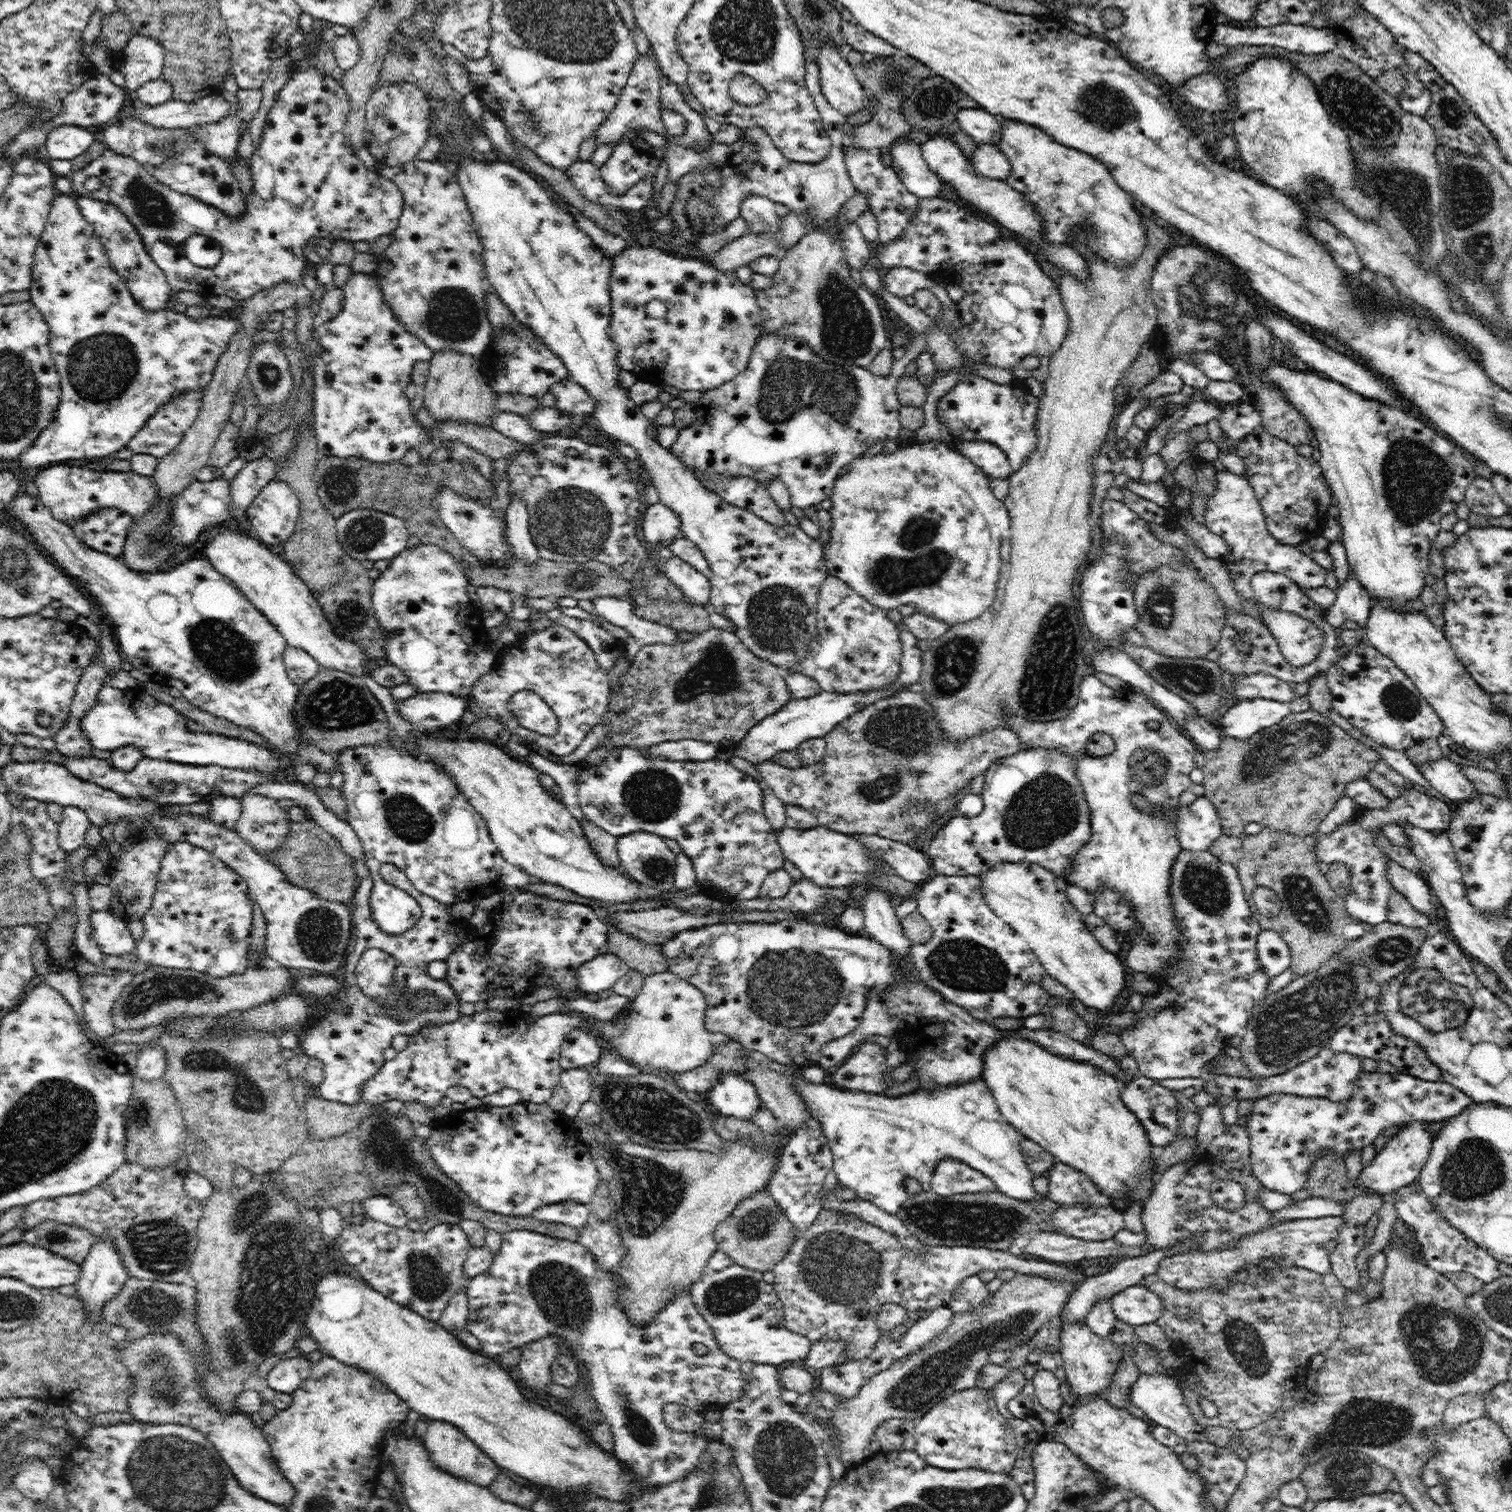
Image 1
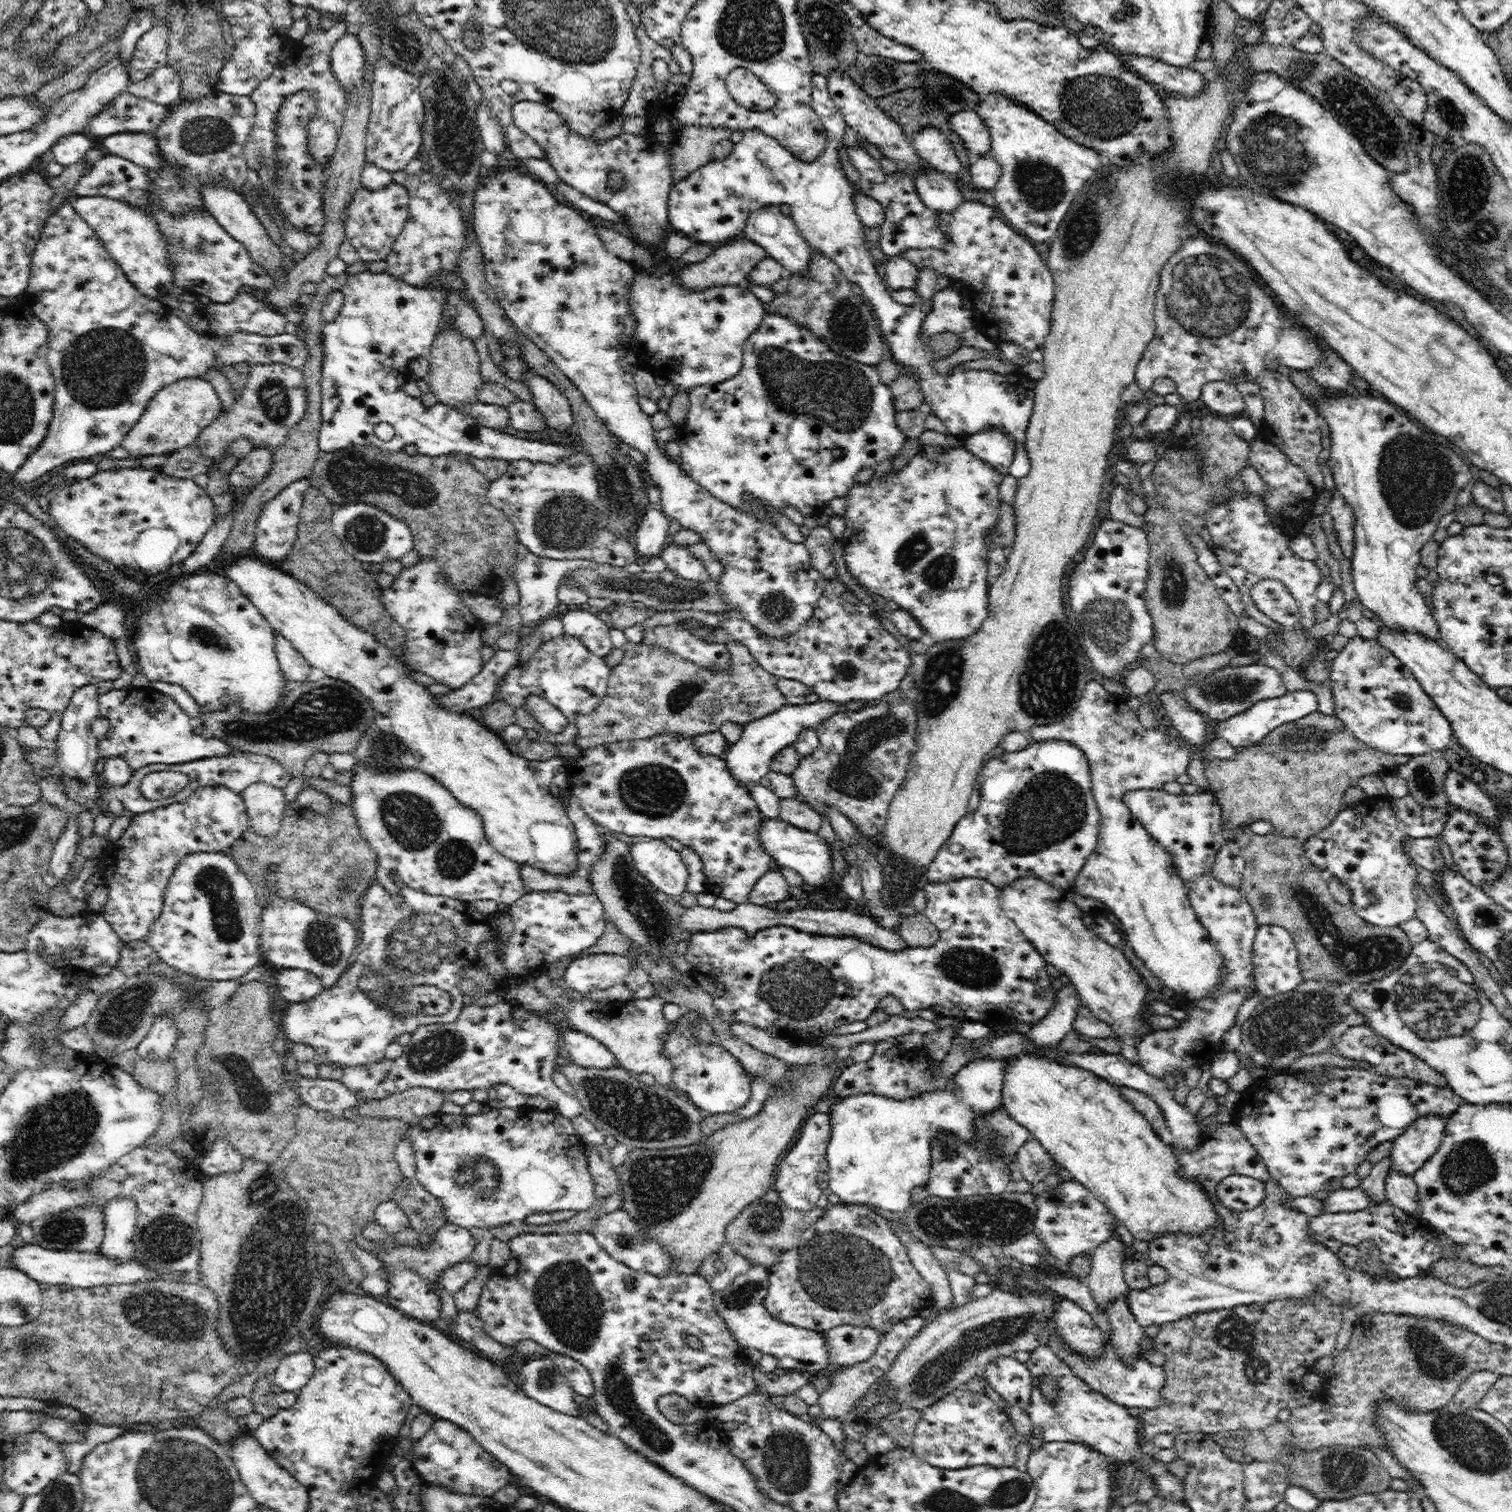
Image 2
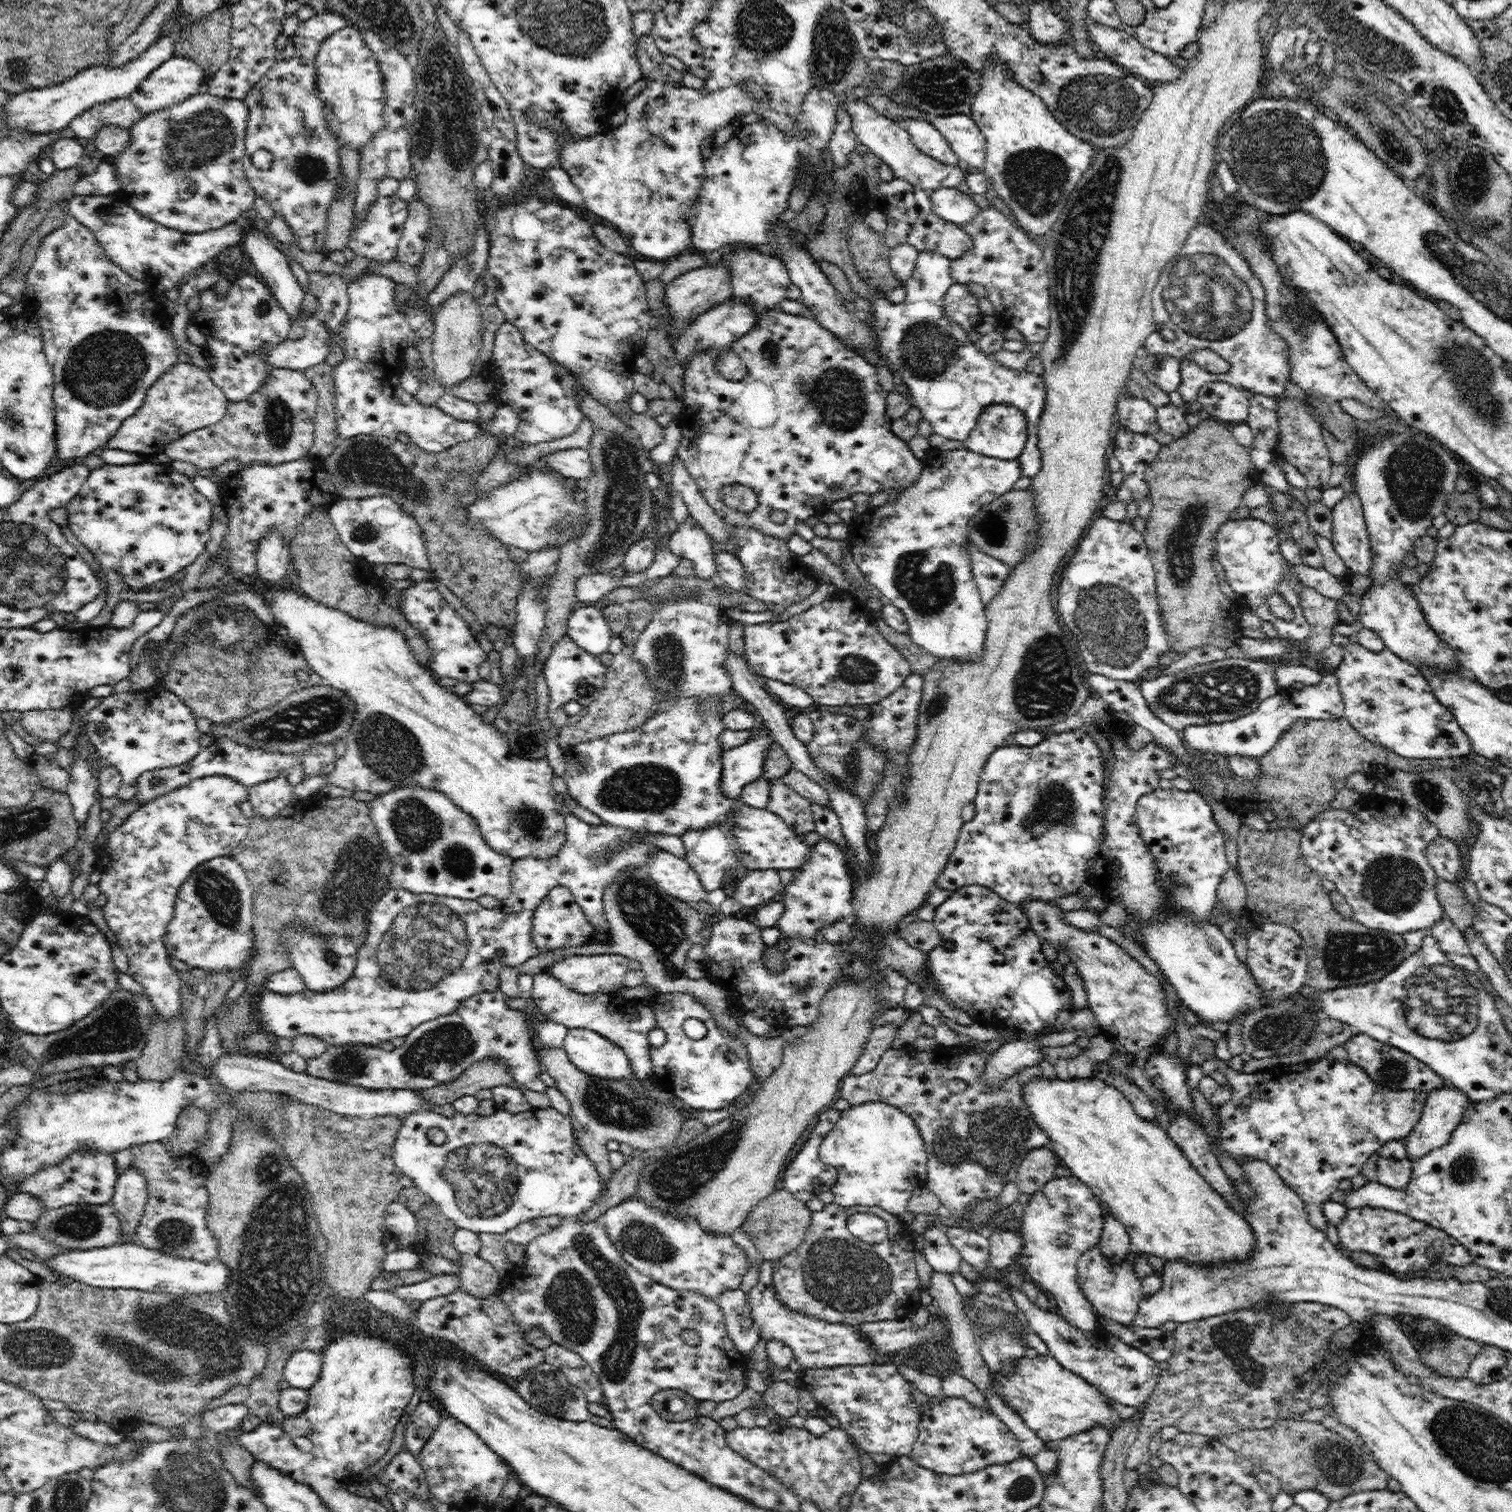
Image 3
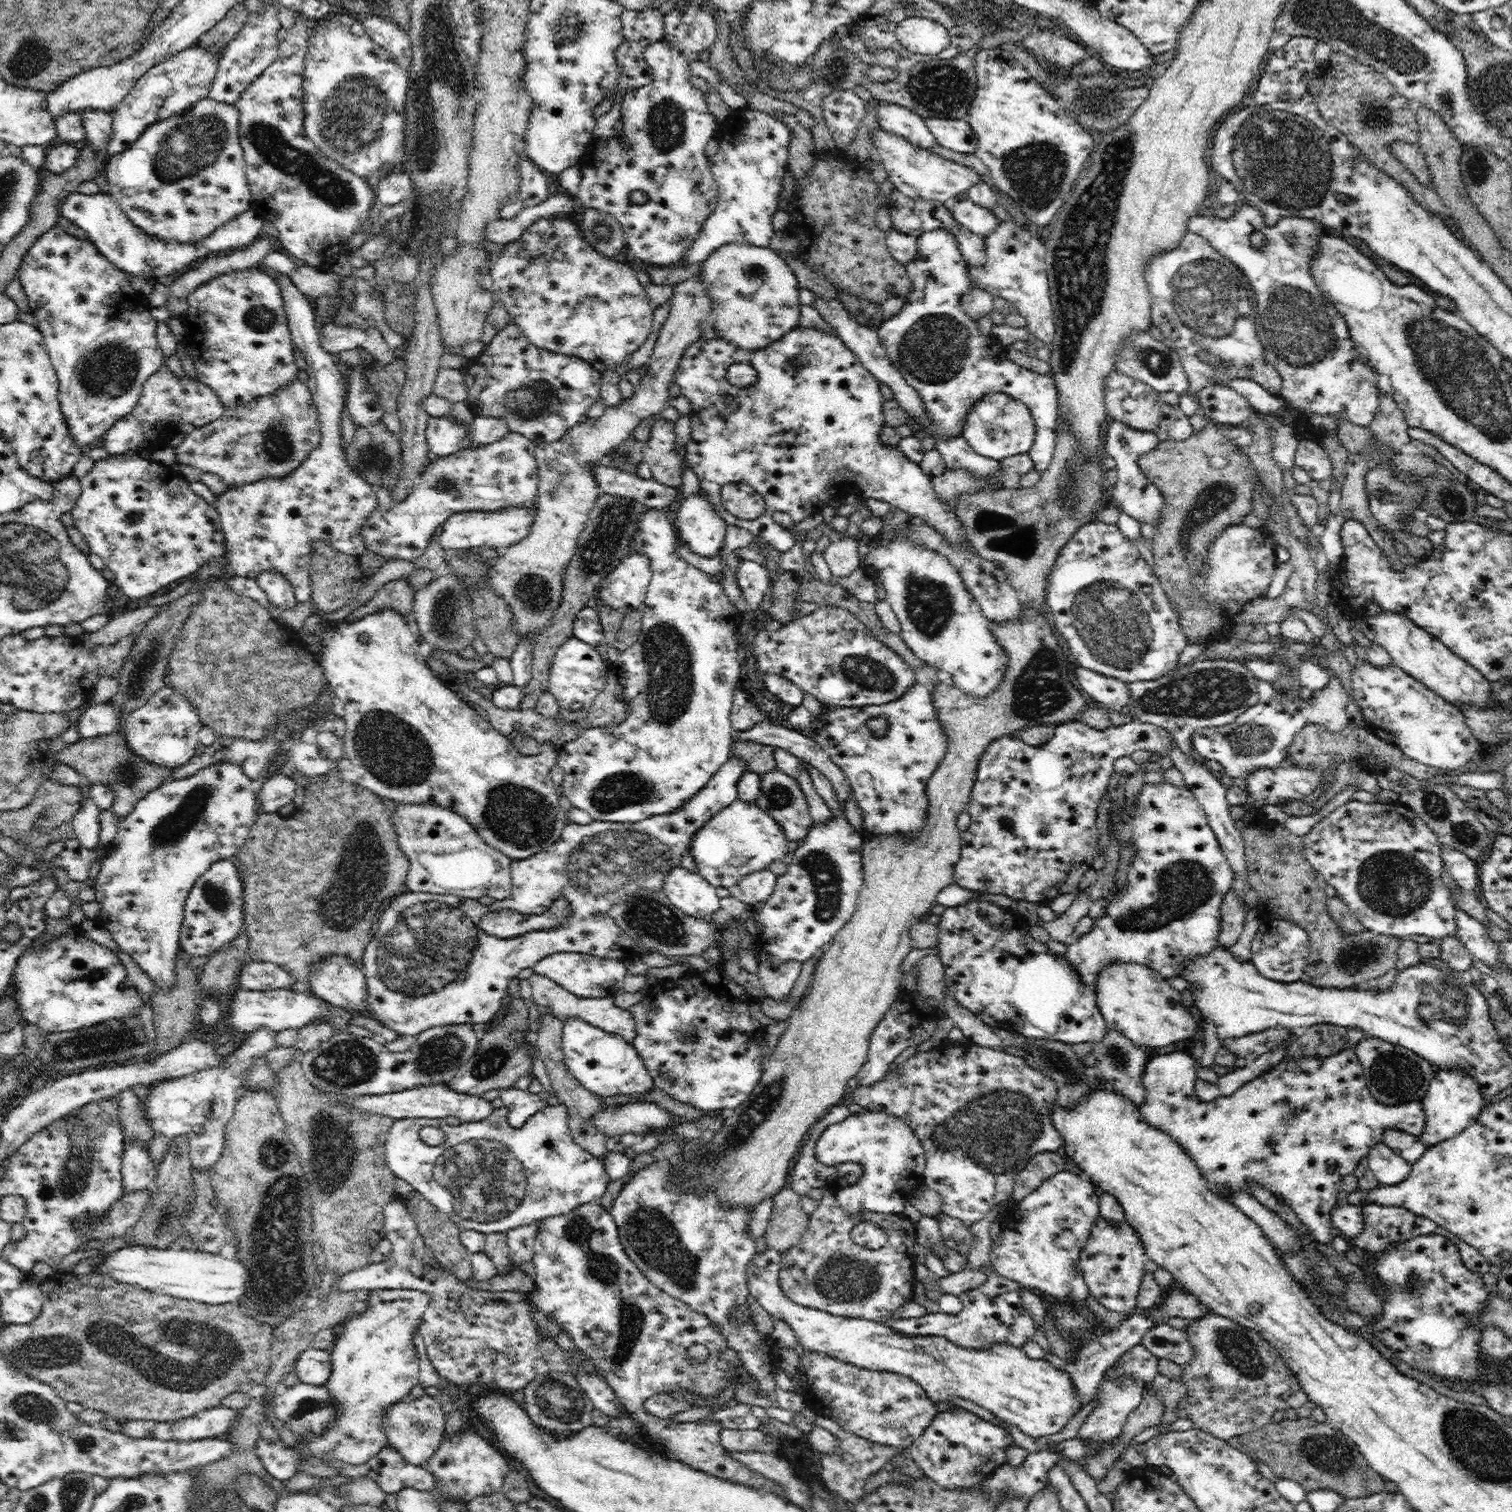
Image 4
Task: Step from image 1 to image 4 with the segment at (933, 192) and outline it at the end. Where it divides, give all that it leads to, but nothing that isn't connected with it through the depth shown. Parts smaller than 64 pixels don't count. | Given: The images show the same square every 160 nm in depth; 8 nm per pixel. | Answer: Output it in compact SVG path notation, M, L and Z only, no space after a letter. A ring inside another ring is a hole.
M954 198L947 201L945 206L950 209L950 213L952 213L952 217L956 221L974 234L985 237L986 234L994 232L996 226L998 226L999 219L990 209L974 204L969 198L963 200L956 200Z

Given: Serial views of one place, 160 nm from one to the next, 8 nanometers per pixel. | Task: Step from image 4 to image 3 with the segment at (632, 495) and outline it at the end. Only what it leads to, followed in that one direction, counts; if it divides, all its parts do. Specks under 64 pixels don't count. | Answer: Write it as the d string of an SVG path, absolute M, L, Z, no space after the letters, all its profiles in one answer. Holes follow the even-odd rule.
M582 448L558 450L552 454L546 454L544 457L549 466L558 471L561 476L572 478L582 484L586 478L590 478L594 474L590 453Z

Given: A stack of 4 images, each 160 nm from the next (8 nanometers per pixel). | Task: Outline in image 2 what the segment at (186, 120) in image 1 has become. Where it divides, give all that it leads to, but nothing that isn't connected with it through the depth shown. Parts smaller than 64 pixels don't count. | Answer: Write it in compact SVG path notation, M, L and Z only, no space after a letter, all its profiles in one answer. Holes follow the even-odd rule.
M126 90L88 121L85 133L93 138L116 132L152 133L170 111L171 106L138 98Z

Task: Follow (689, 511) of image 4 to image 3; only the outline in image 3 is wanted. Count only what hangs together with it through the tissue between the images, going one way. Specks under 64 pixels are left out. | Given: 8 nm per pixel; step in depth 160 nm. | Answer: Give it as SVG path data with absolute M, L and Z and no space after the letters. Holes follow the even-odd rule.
M690 516L677 529L672 533L668 549L680 556L680 560L691 560L696 577L715 577L714 546L710 536Z

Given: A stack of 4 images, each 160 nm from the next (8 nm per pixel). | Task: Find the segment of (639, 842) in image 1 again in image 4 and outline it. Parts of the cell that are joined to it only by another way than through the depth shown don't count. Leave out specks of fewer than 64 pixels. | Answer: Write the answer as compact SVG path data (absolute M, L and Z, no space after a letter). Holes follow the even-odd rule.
M681 866L670 870L663 891L666 896L690 916L708 918L720 908L720 897L698 871L690 872Z

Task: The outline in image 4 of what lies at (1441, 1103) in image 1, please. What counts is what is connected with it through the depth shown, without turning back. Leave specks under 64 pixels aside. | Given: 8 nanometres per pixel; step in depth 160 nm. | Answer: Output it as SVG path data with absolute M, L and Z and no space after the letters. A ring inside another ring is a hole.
M1346 1044L1345 1047L1335 1055L1325 1057L1305 1056L1298 1058L1284 1057L1278 1064L1270 1067L1267 1071L1260 1073L1258 1078L1246 1082L1242 1088L1236 1090L1234 1094L1230 1096L1220 1095L1218 1098L1211 1100L1210 1102L1204 1102L1195 1095L1195 1089L1193 1085L1193 1059L1190 1053L1185 1051L1171 1052L1165 1054L1158 1054L1153 1058L1149 1058L1146 1068L1144 1068L1144 1074L1142 1074L1143 1085L1146 1089L1146 1098L1139 1106L1139 1111L1143 1114L1143 1117L1156 1129L1163 1130L1166 1134L1169 1134L1182 1148L1192 1157L1192 1160L1197 1164L1202 1176L1207 1180L1210 1188L1220 1194L1226 1199L1230 1199L1230 1194L1236 1192L1236 1190L1248 1190L1250 1191L1250 1184L1248 1182L1256 1182L1260 1184L1264 1190L1268 1190L1274 1195L1281 1196L1285 1204L1289 1204L1293 1208L1293 1212L1297 1214L1297 1218L1309 1228L1310 1233L1313 1235L1314 1242L1318 1243L1332 1243L1333 1236L1331 1229L1331 1212L1334 1206L1337 1206L1336 1196L1340 1192L1340 1180L1342 1176L1346 1174L1353 1174L1360 1162L1361 1158L1364 1158L1372 1145L1382 1141L1384 1131L1387 1128L1398 1128L1401 1131L1420 1136L1424 1126L1426 1126L1426 1115L1424 1115L1424 1109L1421 1102L1406 1102L1406 1104L1398 1104L1398 1106L1386 1106L1380 1104L1372 1093L1369 1091L1365 1078L1363 1077L1363 1066L1356 1055L1355 1048Z

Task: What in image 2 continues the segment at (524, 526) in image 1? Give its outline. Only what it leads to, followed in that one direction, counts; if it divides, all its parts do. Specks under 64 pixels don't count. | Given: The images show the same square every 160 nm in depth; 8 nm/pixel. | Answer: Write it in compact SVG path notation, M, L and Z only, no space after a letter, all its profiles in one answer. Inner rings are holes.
M525 546L518 551L518 558L516 558L515 582L519 590L519 613L522 618L523 626L532 626L538 624L540 620L550 618L550 614L554 612L554 608L560 603L557 597L559 586L562 578L566 572L570 570L584 570L584 568L594 568L599 563L581 558L573 559L548 559L541 558L532 554Z

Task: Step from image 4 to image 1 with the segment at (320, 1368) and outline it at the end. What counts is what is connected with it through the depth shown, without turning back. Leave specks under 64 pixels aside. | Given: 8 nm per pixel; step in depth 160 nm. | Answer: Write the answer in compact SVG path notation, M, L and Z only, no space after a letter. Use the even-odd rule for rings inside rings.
M295 1351L269 1371L268 1385L276 1392L292 1394L310 1376L312 1366L302 1353Z

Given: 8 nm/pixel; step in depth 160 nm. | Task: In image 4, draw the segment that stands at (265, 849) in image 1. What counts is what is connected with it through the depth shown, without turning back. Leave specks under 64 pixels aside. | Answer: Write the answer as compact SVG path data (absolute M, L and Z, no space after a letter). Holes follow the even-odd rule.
M275 774L266 780L257 794L264 812L276 814L278 810L293 802L297 785L293 778Z

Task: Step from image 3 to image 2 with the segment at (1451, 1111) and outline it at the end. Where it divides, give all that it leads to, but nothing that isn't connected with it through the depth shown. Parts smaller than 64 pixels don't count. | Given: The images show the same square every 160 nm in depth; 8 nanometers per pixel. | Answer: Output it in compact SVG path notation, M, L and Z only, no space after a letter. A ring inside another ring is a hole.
M1431 1114L1417 1118L1406 1128L1404 1134L1393 1140L1393 1146L1389 1152L1390 1159L1392 1159L1389 1171L1398 1171L1414 1176L1415 1172L1422 1168L1422 1165L1438 1150L1445 1124L1446 1118L1440 1115Z

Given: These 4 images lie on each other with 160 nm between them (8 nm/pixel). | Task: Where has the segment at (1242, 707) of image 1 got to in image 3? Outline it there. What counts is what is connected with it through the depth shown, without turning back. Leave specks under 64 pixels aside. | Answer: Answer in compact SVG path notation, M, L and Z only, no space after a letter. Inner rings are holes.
M1327 674L1317 685L1306 685L1302 689L1294 687L1280 688L1274 695L1265 698L1245 717L1228 720L1220 724L1198 724L1186 726L1182 735L1188 746L1201 753L1218 754L1222 757L1248 756L1250 759L1262 759L1290 731L1300 719L1336 720L1344 717L1344 701L1338 686L1336 675Z

